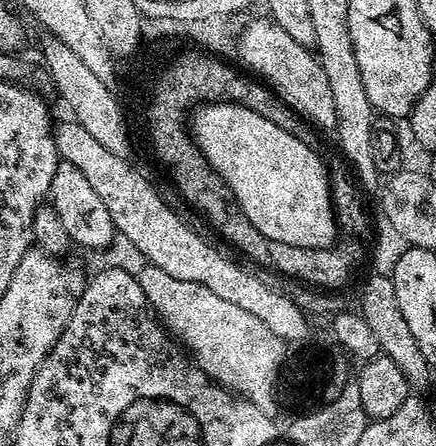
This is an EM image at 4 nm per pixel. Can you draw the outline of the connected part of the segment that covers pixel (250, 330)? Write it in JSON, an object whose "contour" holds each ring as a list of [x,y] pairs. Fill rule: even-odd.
{"contour":[[[150,264],[144,267],[137,274],[141,292],[145,292],[148,307],[164,331],[176,343],[186,347],[189,353],[197,356],[197,361],[203,362],[212,376],[223,378],[223,382],[227,382],[227,386],[235,386],[235,390],[243,390],[247,398],[259,402],[262,411],[272,410],[275,407],[275,366],[279,366],[281,361],[279,342],[275,342],[275,338],[271,338],[271,334],[255,322],[255,316],[250,312],[227,306],[227,300],[221,300],[221,296],[209,292],[209,288],[189,280],[177,280],[177,276],[169,276],[165,268]]]}

